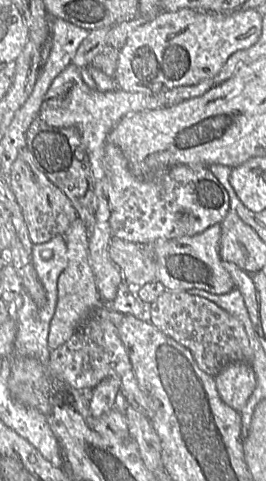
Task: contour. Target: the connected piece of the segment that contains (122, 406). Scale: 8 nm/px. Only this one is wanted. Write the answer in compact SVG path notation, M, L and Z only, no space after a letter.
M109 378L101 382L92 390L89 399L89 410L92 416L99 417L113 406L123 412L126 408L132 408L119 388L117 378Z

